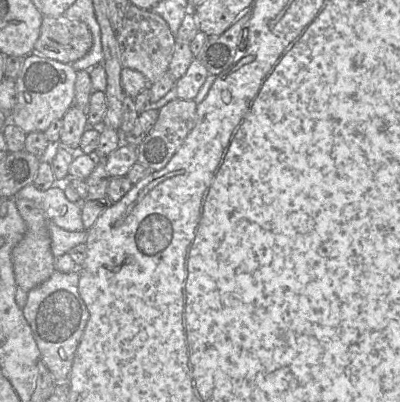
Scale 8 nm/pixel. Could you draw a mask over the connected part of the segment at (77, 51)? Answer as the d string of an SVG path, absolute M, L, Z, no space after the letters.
M64 15L44 16L34 52L64 64L83 58L92 48L93 37L88 26Z

